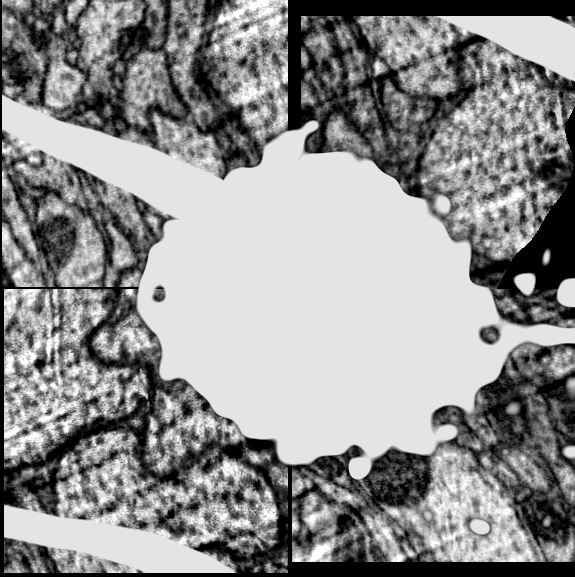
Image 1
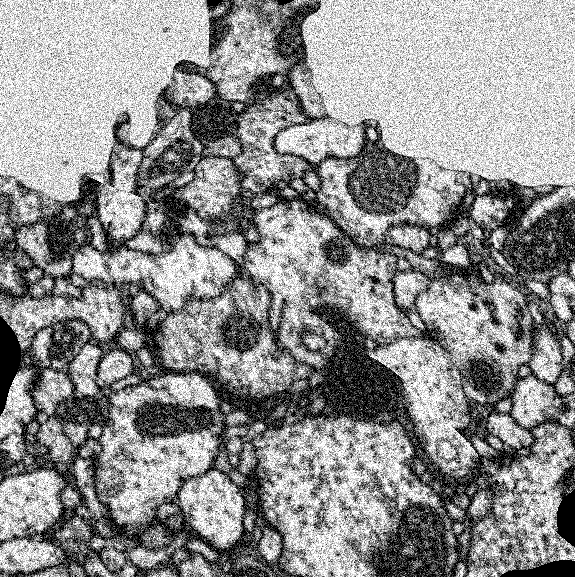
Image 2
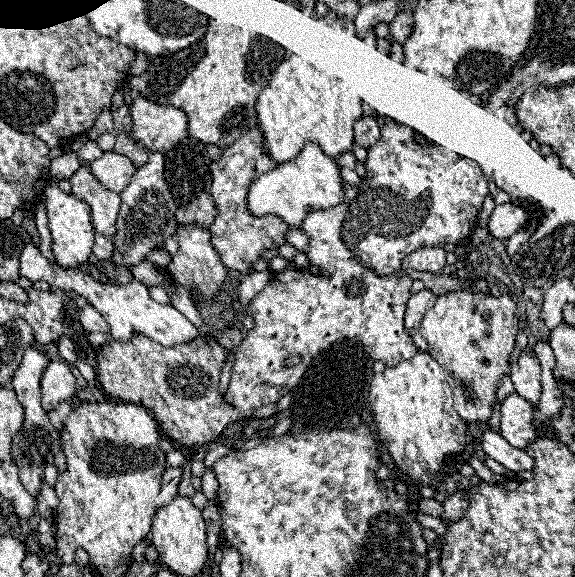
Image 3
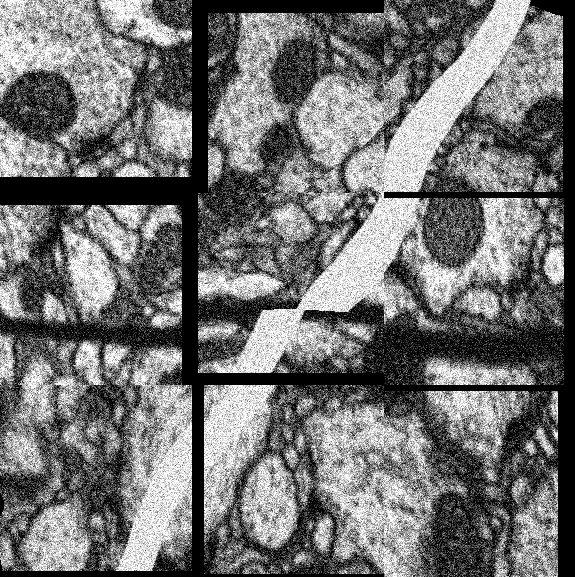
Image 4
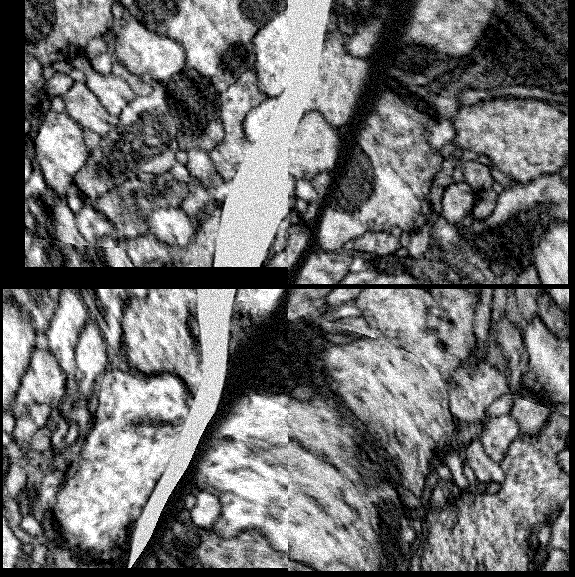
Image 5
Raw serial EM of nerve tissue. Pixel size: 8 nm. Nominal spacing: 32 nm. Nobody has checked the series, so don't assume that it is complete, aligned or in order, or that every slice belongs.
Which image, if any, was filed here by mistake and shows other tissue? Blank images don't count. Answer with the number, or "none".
1

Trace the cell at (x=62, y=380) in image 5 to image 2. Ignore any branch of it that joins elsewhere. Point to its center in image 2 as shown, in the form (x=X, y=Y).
(x=55, y=386)

